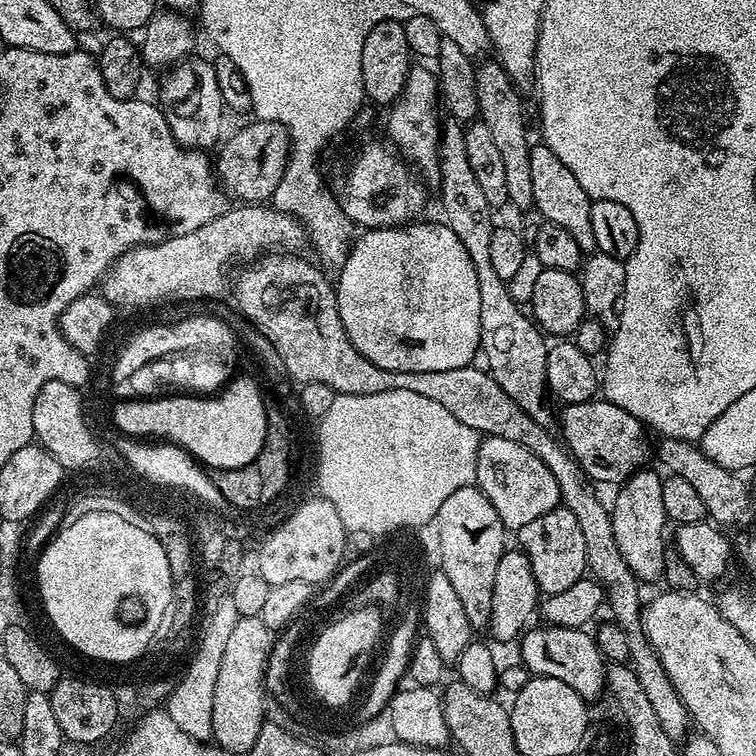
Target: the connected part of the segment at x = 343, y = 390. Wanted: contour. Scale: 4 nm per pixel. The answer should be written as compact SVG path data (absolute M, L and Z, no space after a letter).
M273 252L261 255L251 261L240 272L236 280L236 304L240 312L275 346L284 363L285 373L293 376L300 384L322 382L342 396L350 394L382 394L386 390L411 390L438 402L438 406L450 410L462 426L470 426L481 437L497 436L510 438L518 446L526 446L534 458L546 462L546 470L554 474L558 482L560 502L563 507L578 518L582 526L582 538L586 538L588 572L598 581L601 589L606 590L606 608L612 611L611 619L625 631L629 639L630 665L646 690L648 701L655 711L663 733L672 741L680 742L689 735L690 717L684 700L674 690L674 682L666 674L658 654L648 641L642 623L642 600L640 604L641 581L626 566L622 554L618 554L618 542L614 542L612 514L607 503L600 501L597 485L588 479L582 466L572 457L572 453L551 431L538 426L518 402L494 380L483 367L469 366L454 370L426 370L425 372L391 372L374 366L368 358L362 358L354 350L354 342L342 326L338 314L336 289L333 281L324 277L323 271L315 263L303 260L300 254Z

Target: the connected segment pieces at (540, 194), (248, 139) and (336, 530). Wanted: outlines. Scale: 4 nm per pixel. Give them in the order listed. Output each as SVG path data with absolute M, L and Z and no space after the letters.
M533 143L530 154L530 174L532 175L535 211L540 211L547 223L562 226L562 230L570 233L570 238L578 242L581 253L595 252L594 226L590 222L593 199L586 194L586 190L582 190L578 178L574 178L572 171L562 163L562 158L558 158L558 154L547 148L544 143Z
M253 119L251 123L219 145L220 153L214 156L214 171L229 197L237 196L237 201L258 204L271 201L278 182L282 182L288 155L292 152L292 139L286 126L278 122Z
M313 496L313 500L301 499L295 505L292 520L276 532L268 544L262 544L263 567L259 573L268 584L310 582L320 586L332 580L345 563L346 529L342 518L338 518L338 510L323 496Z

